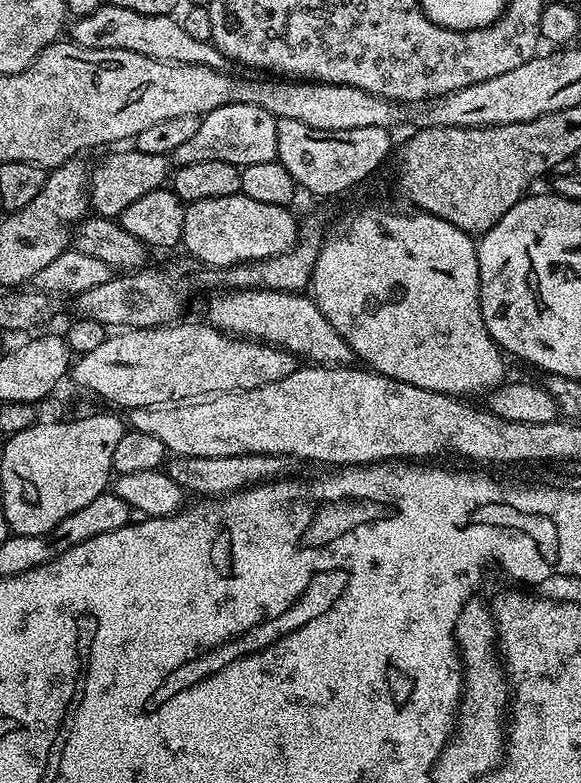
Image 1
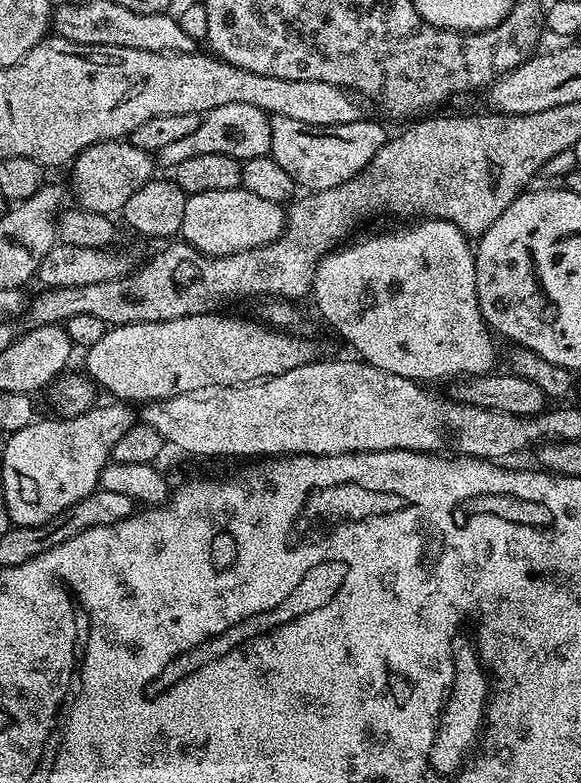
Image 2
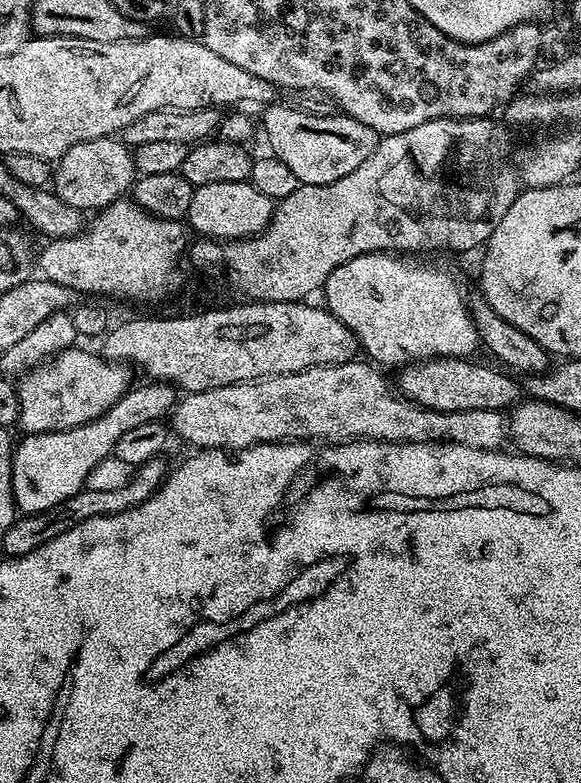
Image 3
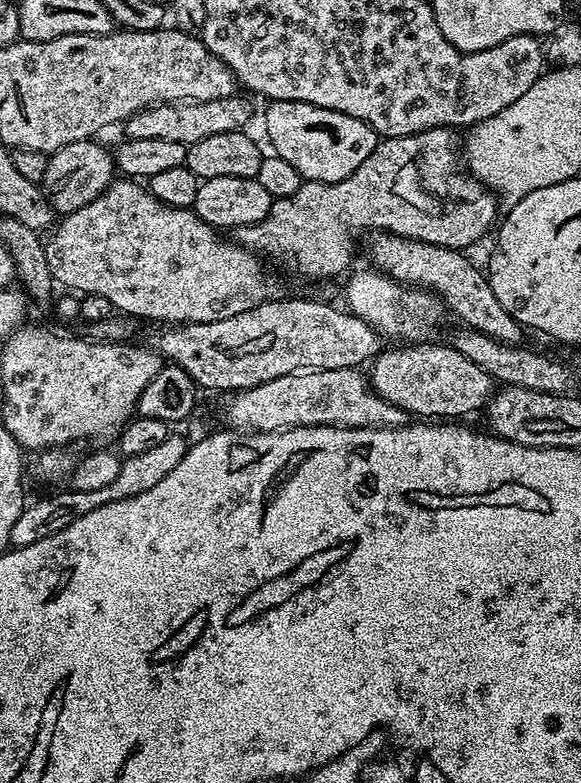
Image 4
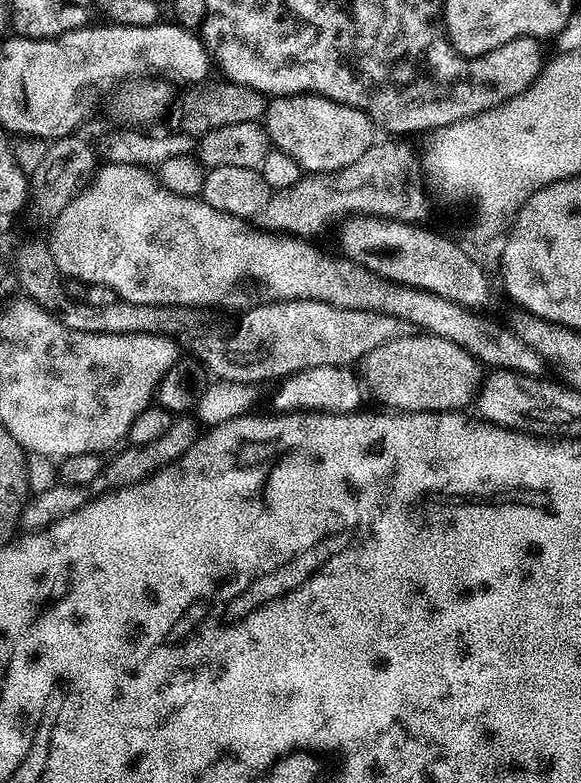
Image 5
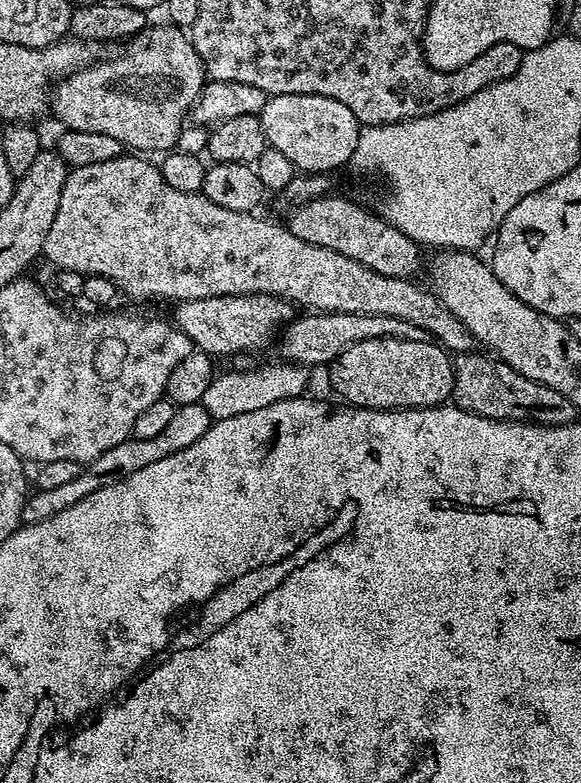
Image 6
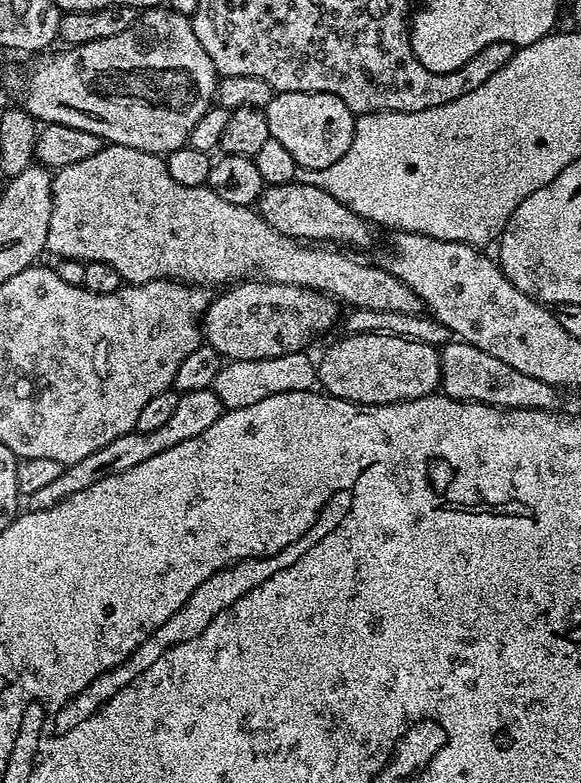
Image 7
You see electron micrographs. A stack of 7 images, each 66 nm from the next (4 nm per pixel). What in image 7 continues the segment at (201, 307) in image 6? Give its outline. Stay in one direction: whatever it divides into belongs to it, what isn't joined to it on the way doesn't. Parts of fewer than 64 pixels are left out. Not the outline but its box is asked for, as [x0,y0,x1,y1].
[202,278,341,361]

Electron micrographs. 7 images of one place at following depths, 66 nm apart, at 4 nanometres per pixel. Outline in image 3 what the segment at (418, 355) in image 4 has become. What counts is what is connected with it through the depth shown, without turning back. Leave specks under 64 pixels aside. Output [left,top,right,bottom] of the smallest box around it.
[398,358,521,412]

